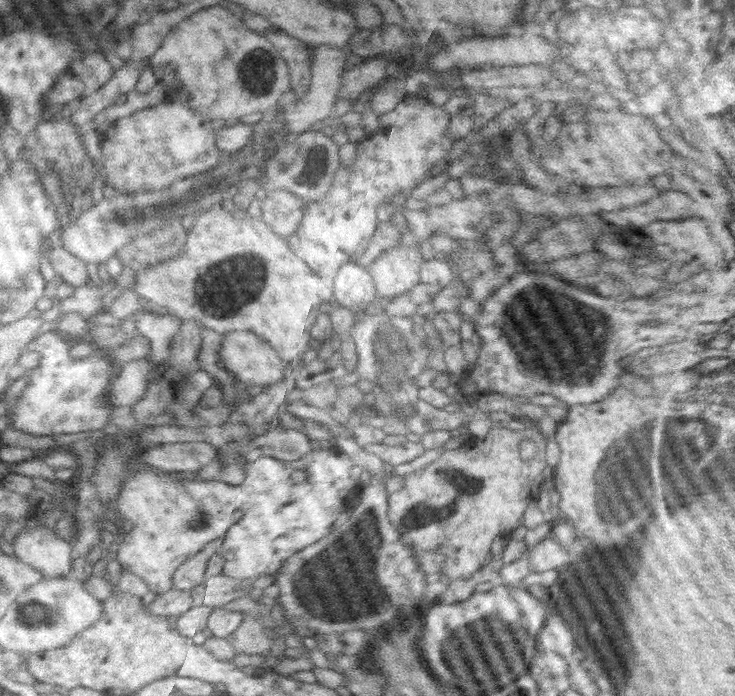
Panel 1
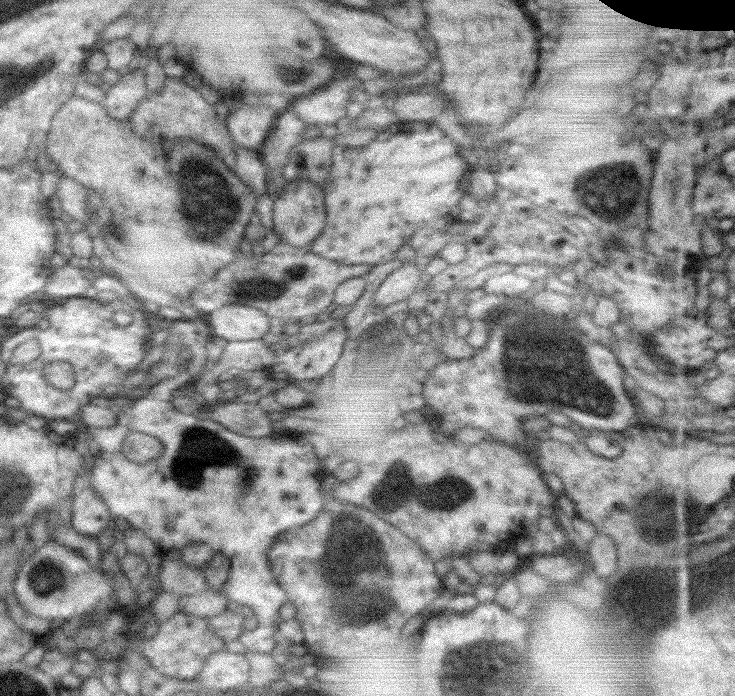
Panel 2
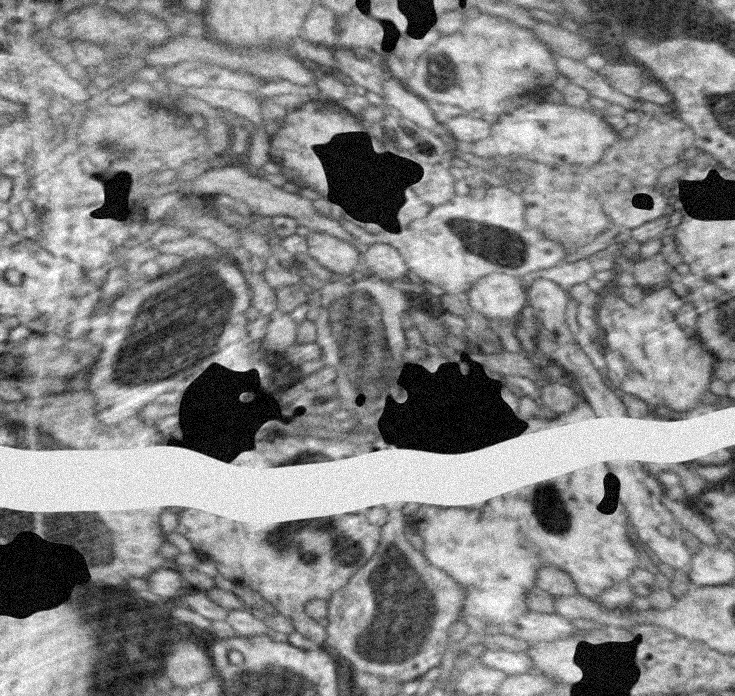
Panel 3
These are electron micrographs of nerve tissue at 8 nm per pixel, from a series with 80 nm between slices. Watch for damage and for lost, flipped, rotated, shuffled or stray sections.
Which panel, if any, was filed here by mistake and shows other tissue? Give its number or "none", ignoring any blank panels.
none

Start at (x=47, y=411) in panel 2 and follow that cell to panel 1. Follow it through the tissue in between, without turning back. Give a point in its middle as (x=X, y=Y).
(x=64, y=395)

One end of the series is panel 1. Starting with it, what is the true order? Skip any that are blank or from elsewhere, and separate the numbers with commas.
1, 3, 2

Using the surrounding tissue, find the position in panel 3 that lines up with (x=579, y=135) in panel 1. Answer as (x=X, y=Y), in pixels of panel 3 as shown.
(x=159, y=126)

